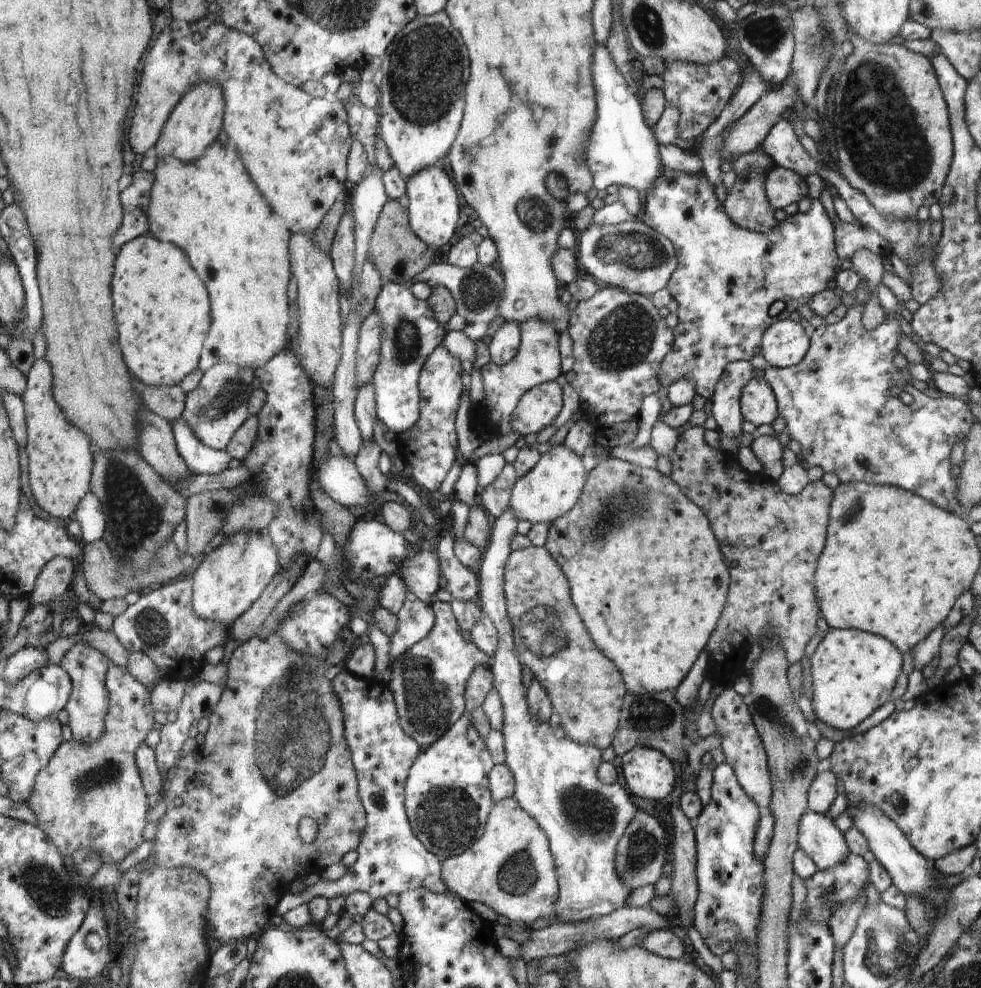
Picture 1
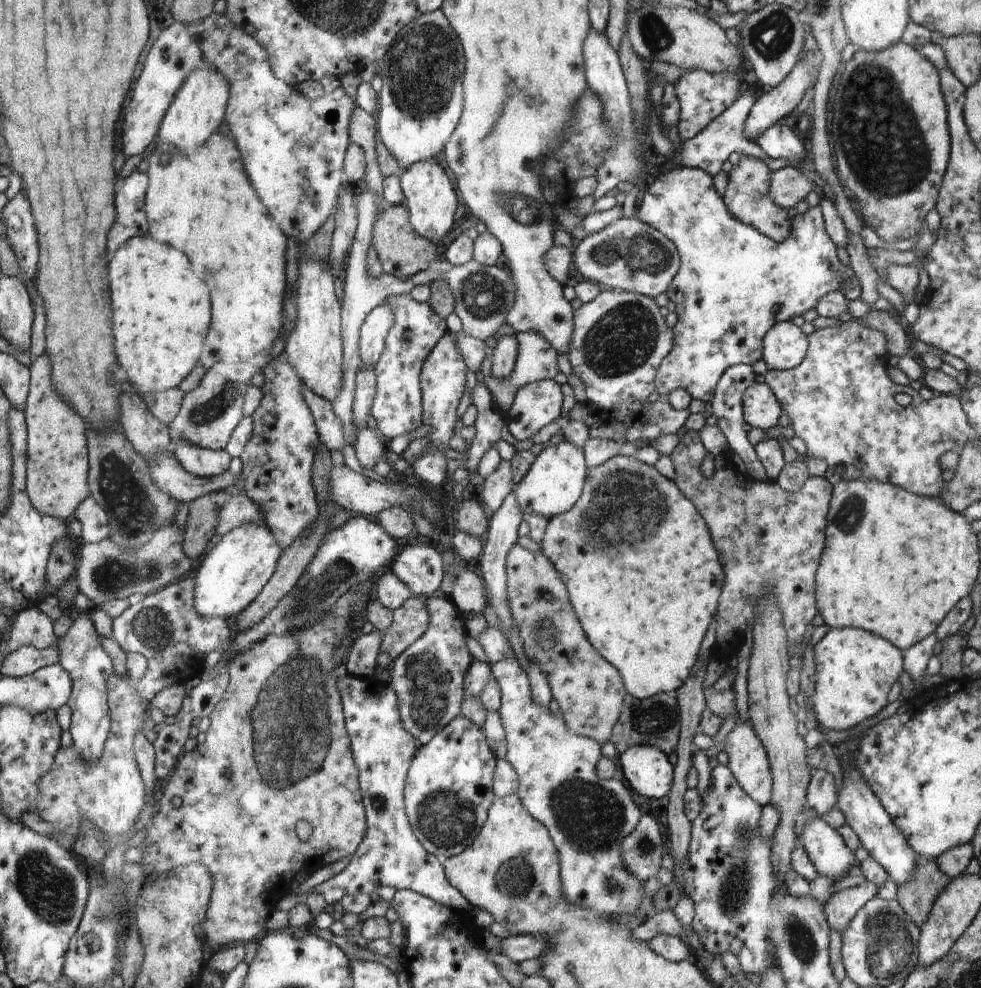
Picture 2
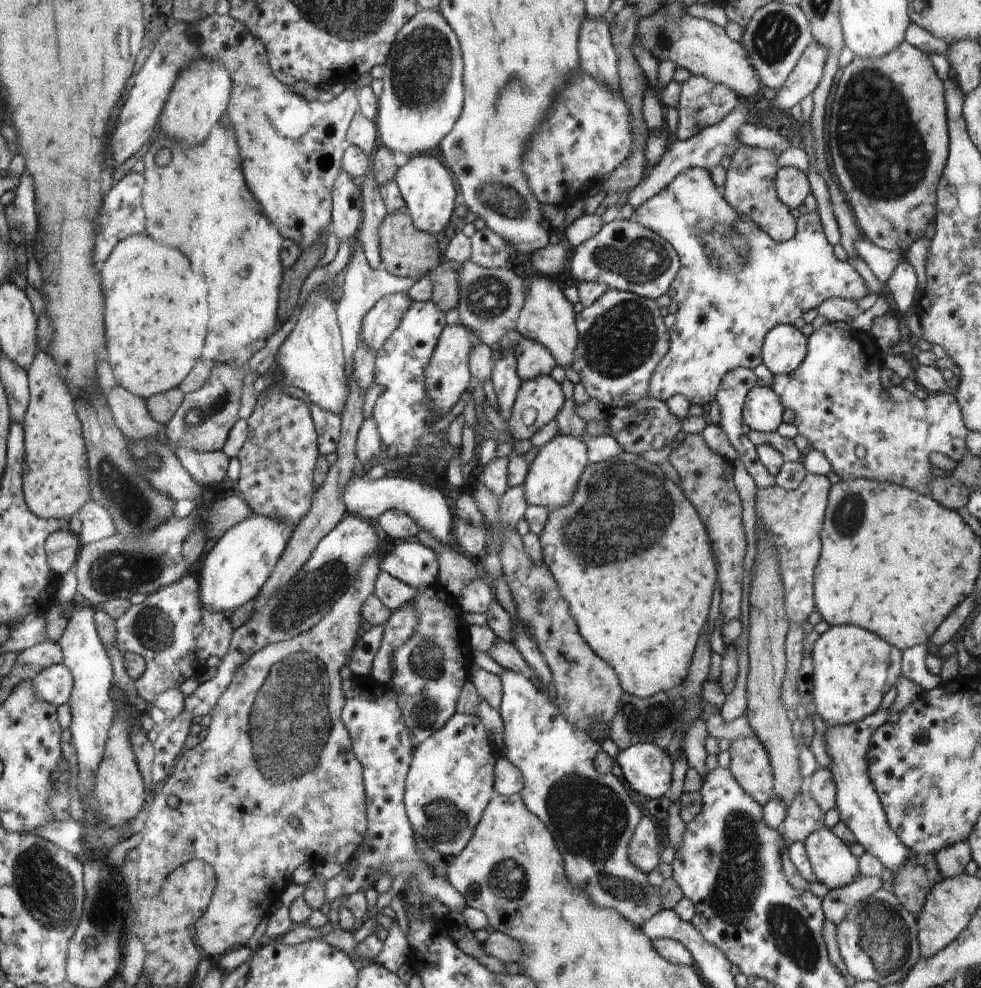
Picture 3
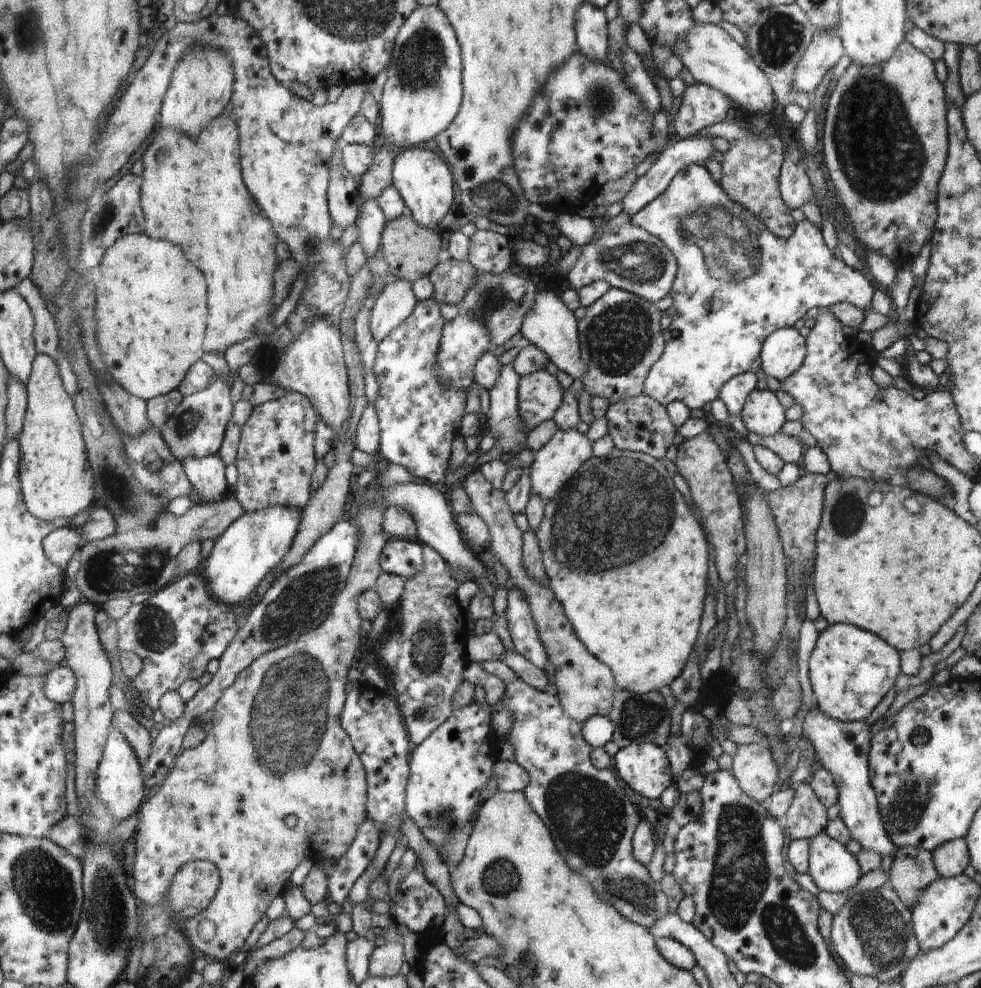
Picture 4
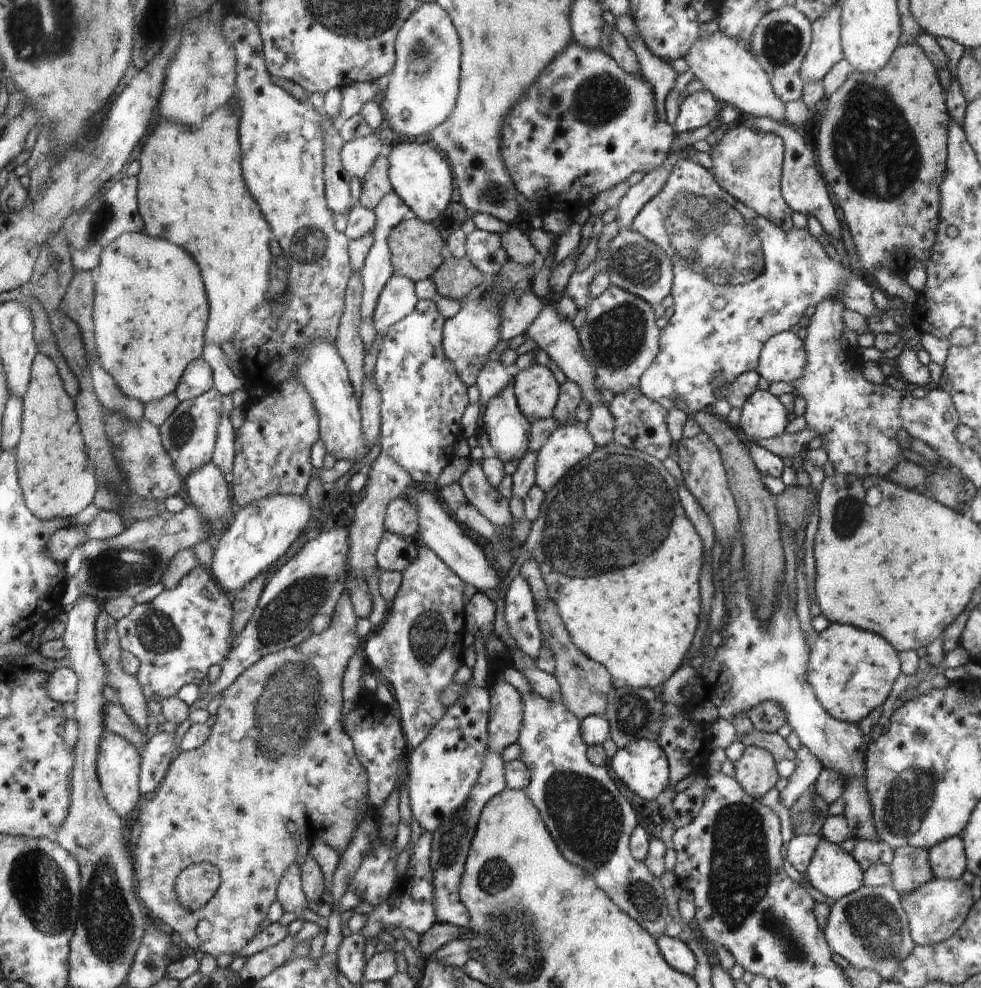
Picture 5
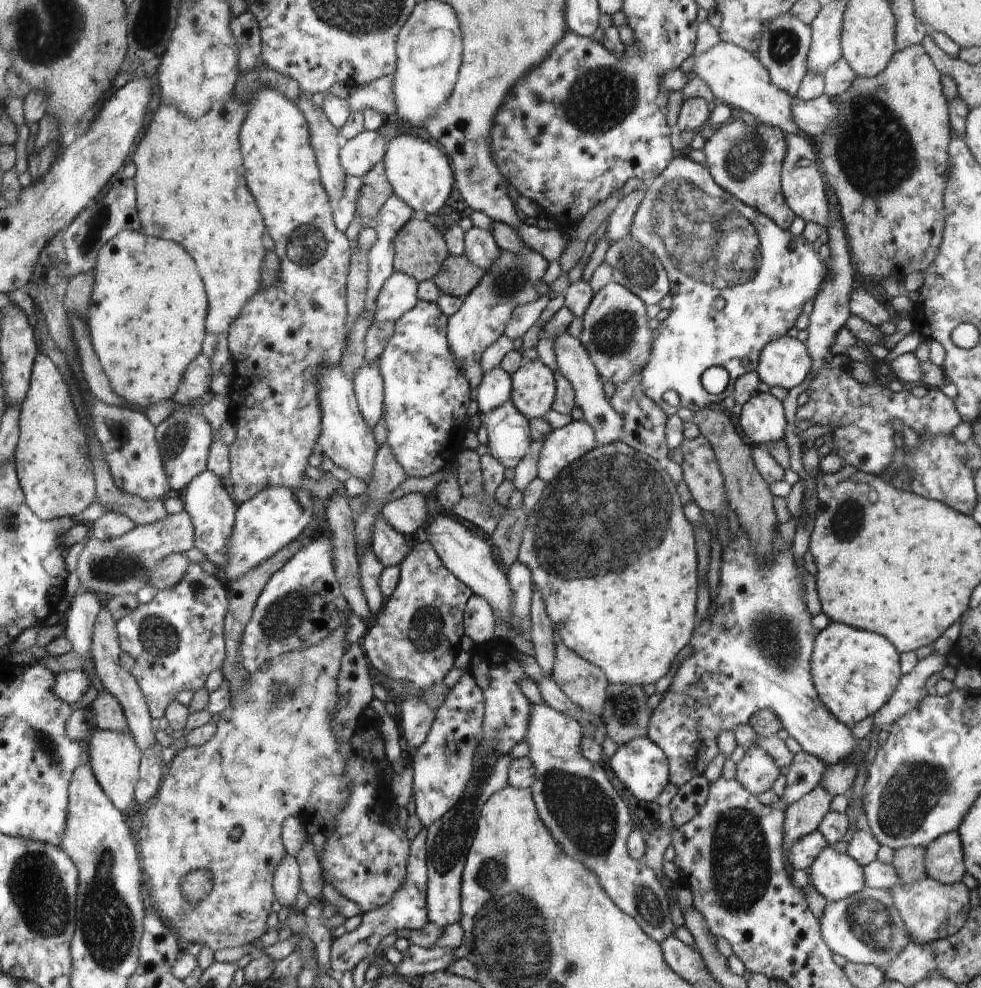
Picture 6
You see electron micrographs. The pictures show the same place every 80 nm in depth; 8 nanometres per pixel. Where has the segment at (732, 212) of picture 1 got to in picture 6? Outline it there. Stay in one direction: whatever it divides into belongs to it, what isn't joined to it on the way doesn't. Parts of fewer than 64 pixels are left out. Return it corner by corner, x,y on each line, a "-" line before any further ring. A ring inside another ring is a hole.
734,119
714,127
714,134
701,149
706,167
720,188
728,189
745,205
769,216
781,229
789,229
795,218
781,189
781,168
787,151
786,134
778,127
761,123
753,127

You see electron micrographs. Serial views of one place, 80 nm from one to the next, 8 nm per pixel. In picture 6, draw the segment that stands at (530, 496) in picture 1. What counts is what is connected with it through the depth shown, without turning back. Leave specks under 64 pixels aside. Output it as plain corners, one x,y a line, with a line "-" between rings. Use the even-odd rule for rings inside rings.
572,420
569,424
559,428
552,429
550,434
543,442
542,450
539,454
539,463
537,476
540,477
545,484
557,478
570,463
575,460
582,459
587,452
594,450
598,446
595,429
586,421

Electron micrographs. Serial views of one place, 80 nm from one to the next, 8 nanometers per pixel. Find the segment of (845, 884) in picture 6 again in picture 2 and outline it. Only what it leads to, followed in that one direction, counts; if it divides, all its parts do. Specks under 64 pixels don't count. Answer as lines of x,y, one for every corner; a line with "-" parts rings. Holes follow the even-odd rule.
818,815
806,822
800,838
817,873
832,881
840,881
858,862
837,829

